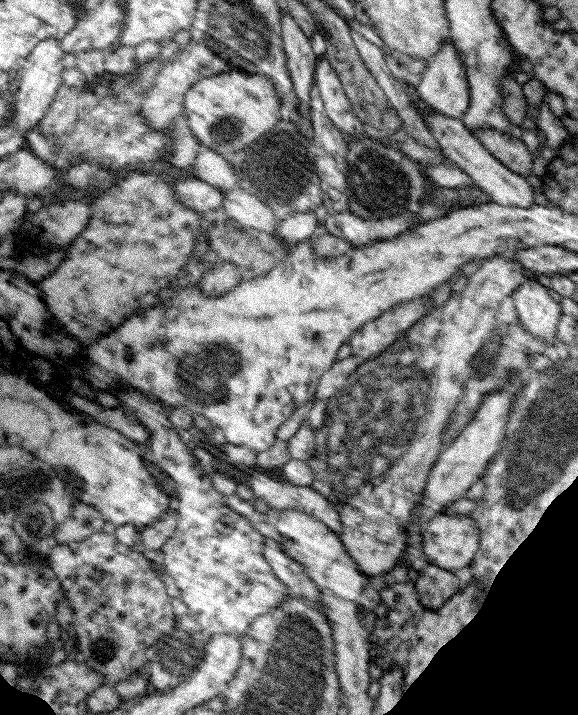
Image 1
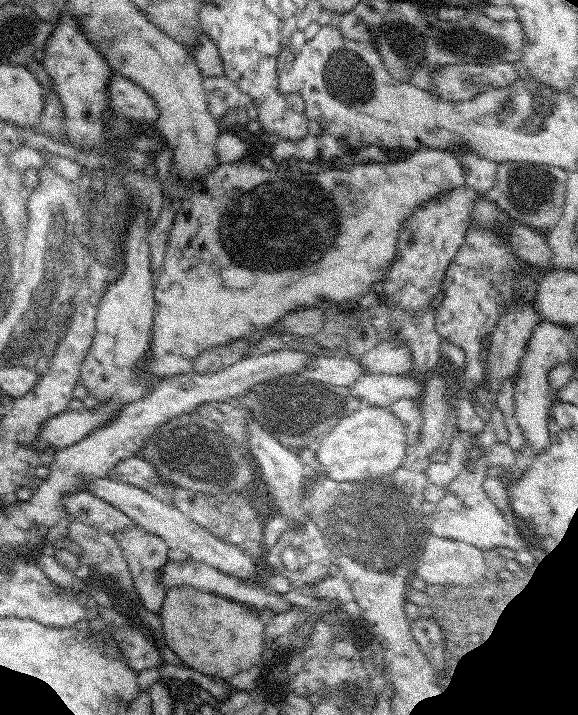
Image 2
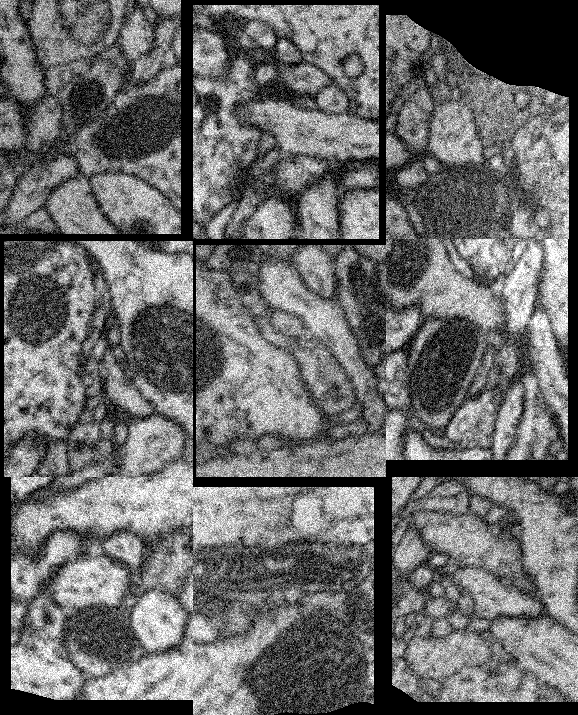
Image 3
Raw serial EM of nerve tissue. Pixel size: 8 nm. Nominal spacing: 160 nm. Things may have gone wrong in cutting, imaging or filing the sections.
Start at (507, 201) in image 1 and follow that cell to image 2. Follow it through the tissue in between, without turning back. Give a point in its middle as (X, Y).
(158, 517)

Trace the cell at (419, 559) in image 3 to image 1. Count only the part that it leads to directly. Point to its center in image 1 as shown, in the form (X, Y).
(538, 312)

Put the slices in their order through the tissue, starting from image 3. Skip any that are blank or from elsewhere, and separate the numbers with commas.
3, 2, 1

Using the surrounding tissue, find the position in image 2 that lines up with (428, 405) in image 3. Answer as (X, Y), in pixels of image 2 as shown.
(162, 441)

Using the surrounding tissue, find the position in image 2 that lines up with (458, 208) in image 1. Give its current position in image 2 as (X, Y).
(111, 442)

